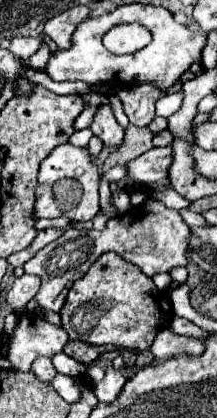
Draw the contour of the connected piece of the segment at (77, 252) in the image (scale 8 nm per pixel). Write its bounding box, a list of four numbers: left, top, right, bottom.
[24,199,190,313]

